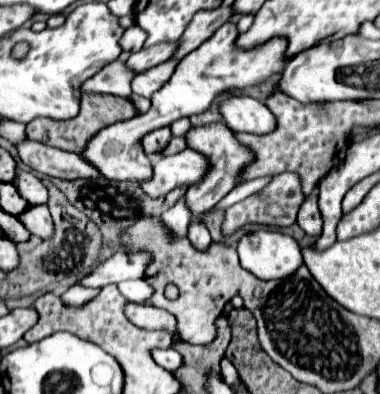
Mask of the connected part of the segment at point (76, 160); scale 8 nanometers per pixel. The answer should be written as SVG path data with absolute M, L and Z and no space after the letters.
M28 140L16 146L22 162L46 176L62 178L62 180L78 180L78 178L100 178L100 172L84 160L80 154L64 152L52 146L44 146L40 142Z

